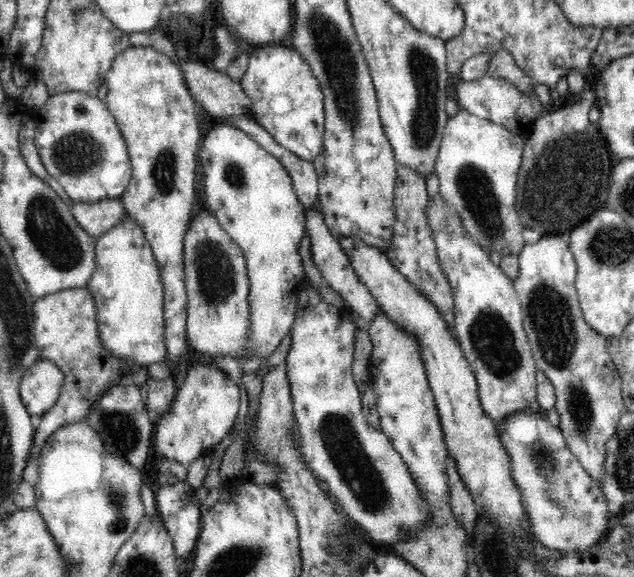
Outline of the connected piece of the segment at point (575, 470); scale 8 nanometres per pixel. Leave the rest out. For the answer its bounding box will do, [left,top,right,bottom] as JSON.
[496,407,613,555]

